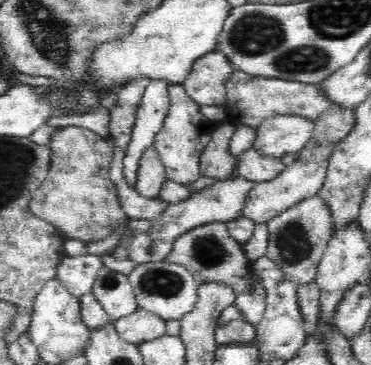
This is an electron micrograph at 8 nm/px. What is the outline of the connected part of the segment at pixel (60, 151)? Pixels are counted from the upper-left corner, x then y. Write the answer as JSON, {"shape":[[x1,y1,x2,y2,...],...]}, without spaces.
{"shape":[[79,126,58,129,48,144,53,149,53,164,47,179,31,194,30,200,27,202,30,211,51,223,63,234,65,239,81,240,86,243,109,236,113,228,123,219,127,219,125,211,119,204,115,183,109,178,109,166,114,155,113,147,96,133]]}

